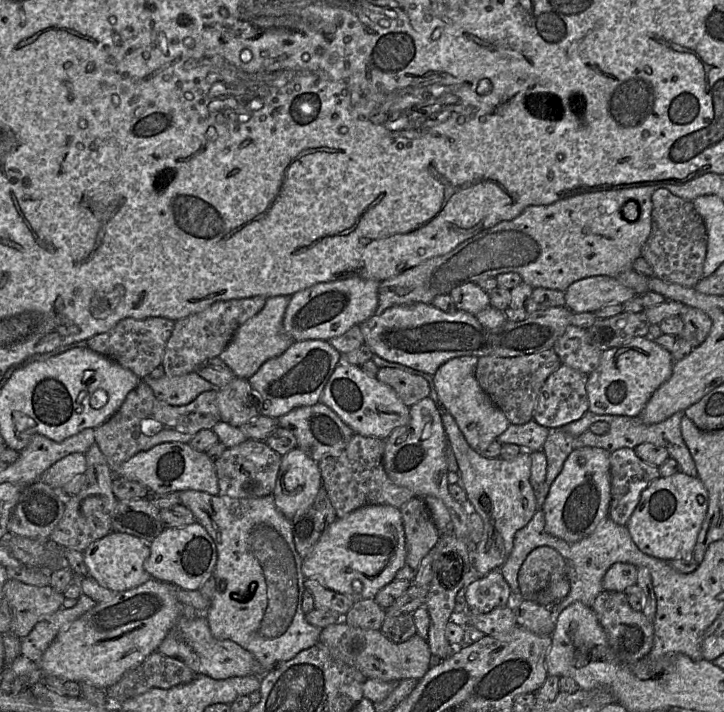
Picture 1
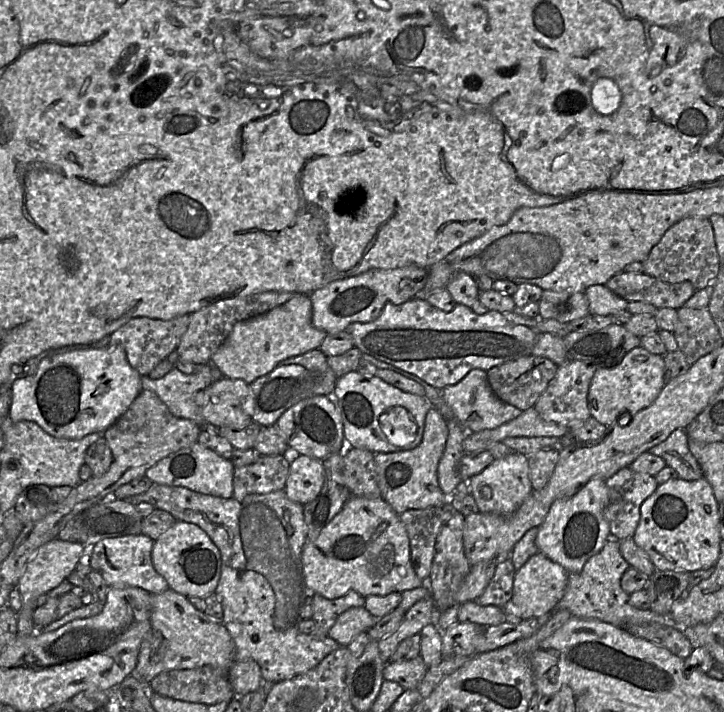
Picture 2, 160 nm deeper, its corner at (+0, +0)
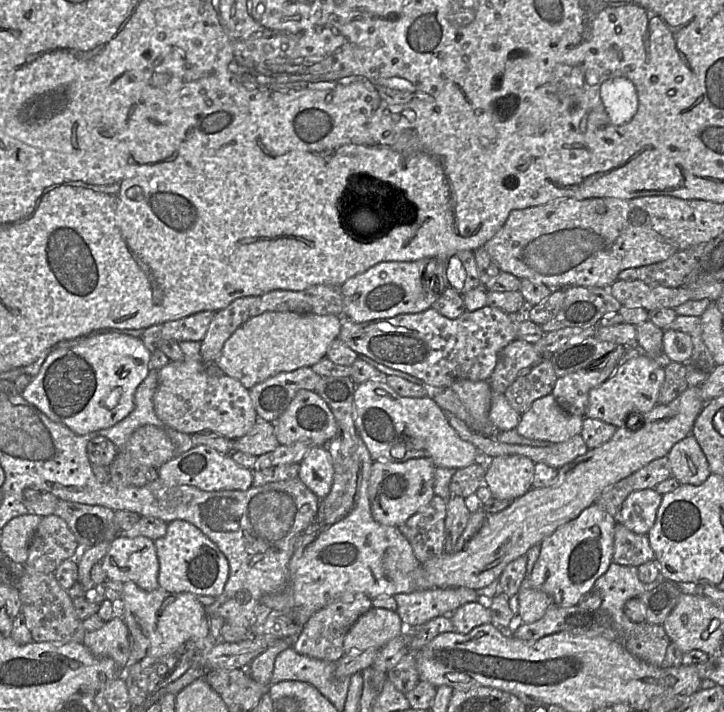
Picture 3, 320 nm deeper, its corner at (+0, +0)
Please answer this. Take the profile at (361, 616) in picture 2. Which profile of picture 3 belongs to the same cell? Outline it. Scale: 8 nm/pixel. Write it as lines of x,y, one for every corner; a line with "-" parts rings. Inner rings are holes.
370,608
362,614
344,638
344,655
359,655
369,648
381,649
403,632
403,623
397,612

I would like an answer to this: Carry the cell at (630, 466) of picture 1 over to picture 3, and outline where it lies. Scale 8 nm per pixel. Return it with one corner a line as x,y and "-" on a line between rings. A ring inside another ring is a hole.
655,489
632,492
623,502
619,513
613,517
617,524
647,535
653,527
662,496

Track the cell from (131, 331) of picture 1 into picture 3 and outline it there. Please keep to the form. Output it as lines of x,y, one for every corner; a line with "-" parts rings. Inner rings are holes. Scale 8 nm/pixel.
204,310
178,320
167,321
144,329
141,340
153,353
162,340
199,341
206,335
216,311

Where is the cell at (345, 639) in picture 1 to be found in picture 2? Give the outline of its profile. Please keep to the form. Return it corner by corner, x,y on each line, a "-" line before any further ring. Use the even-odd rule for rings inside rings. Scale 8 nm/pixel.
420,656
403,662
387,662
383,669
384,680
400,684
404,690
415,689
423,680
427,666

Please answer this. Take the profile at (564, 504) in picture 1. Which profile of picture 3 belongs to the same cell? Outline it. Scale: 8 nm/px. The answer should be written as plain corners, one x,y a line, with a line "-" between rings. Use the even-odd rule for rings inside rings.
597,504
586,508
577,518
542,540
539,557
532,573
526,575
522,589
541,590
552,598
553,603
562,607
577,606
612,562
615,526
615,519

